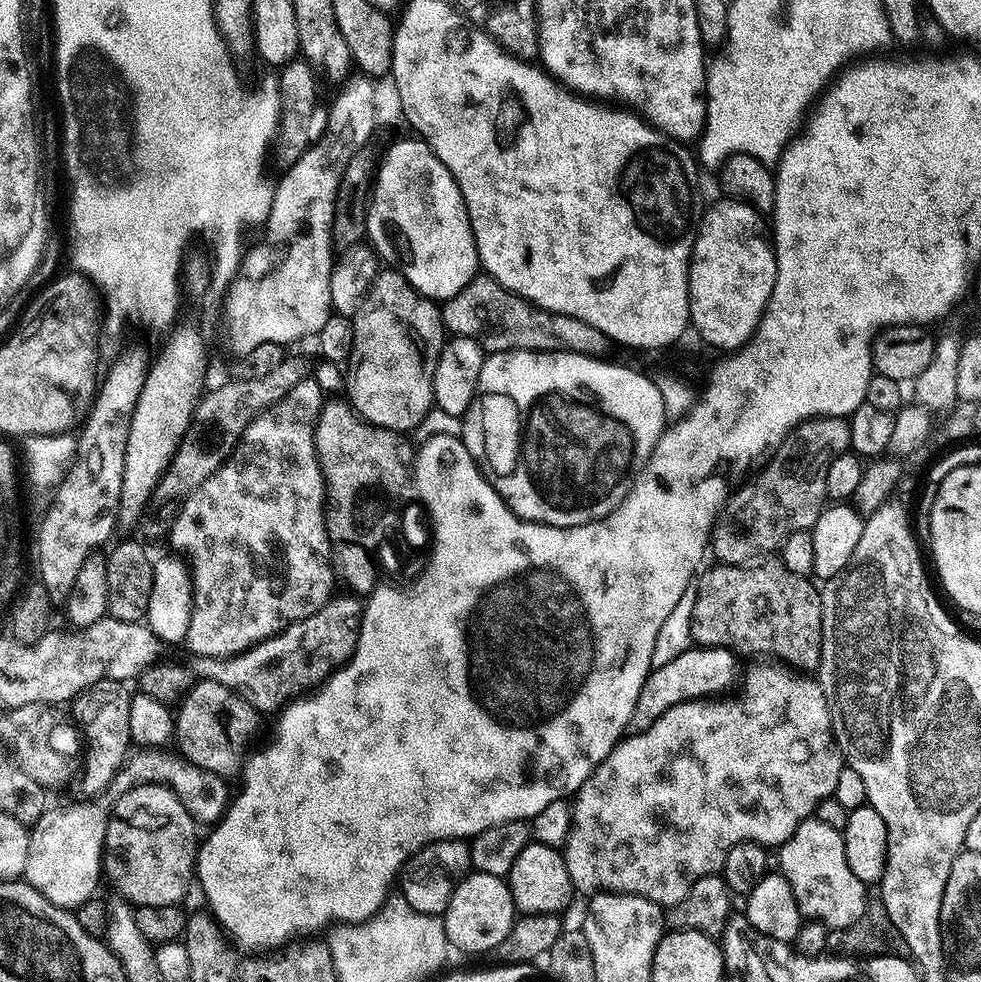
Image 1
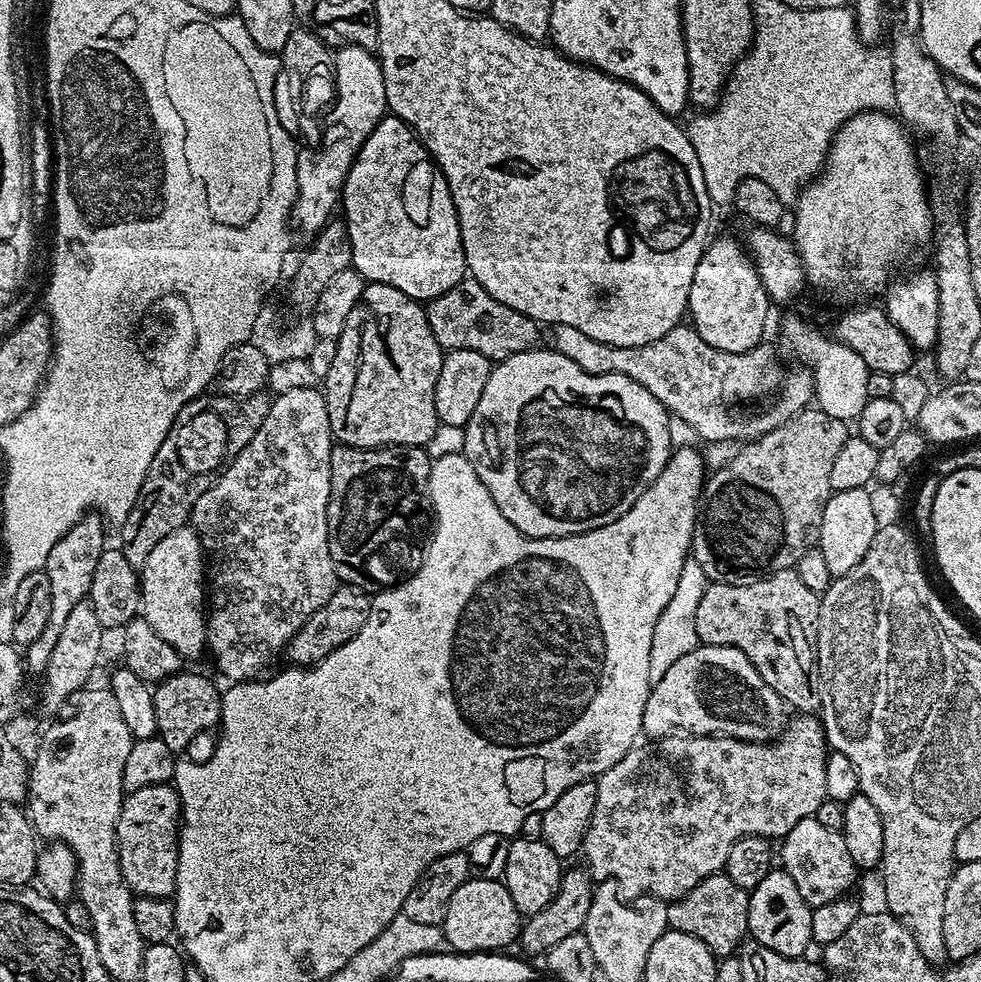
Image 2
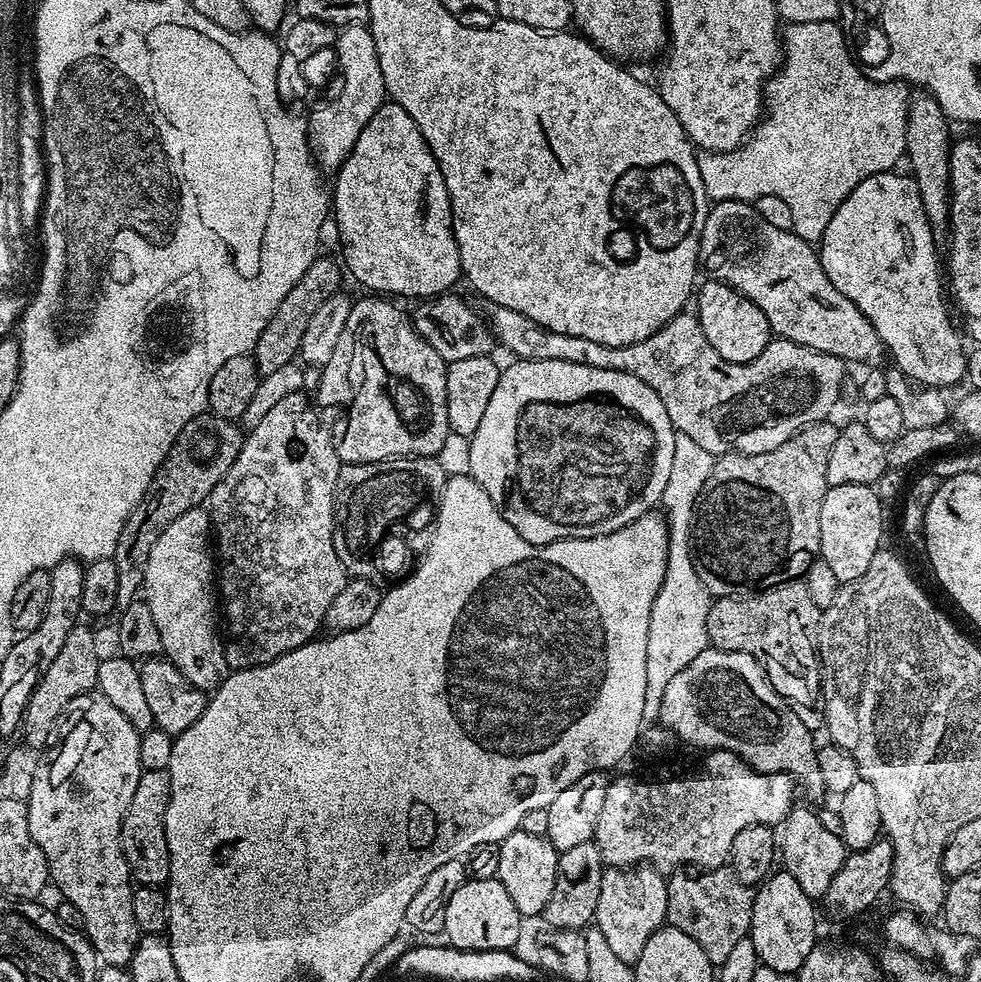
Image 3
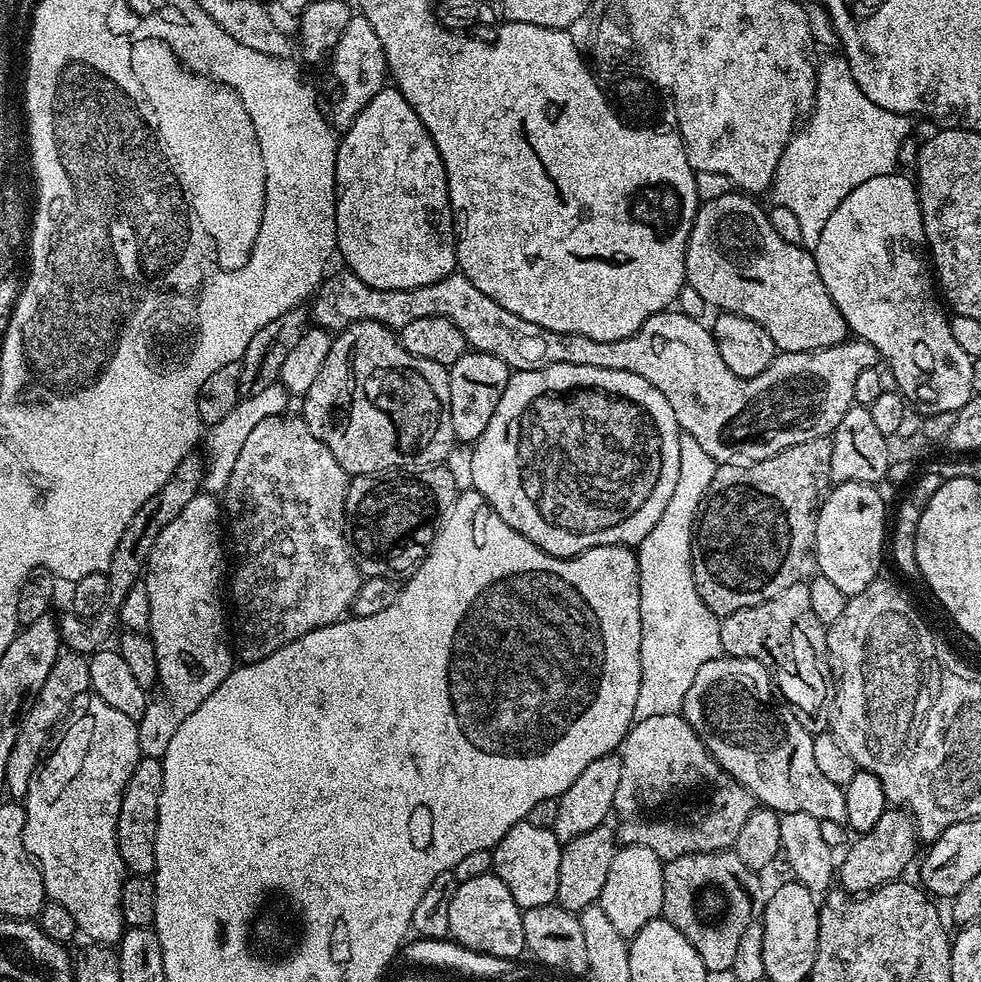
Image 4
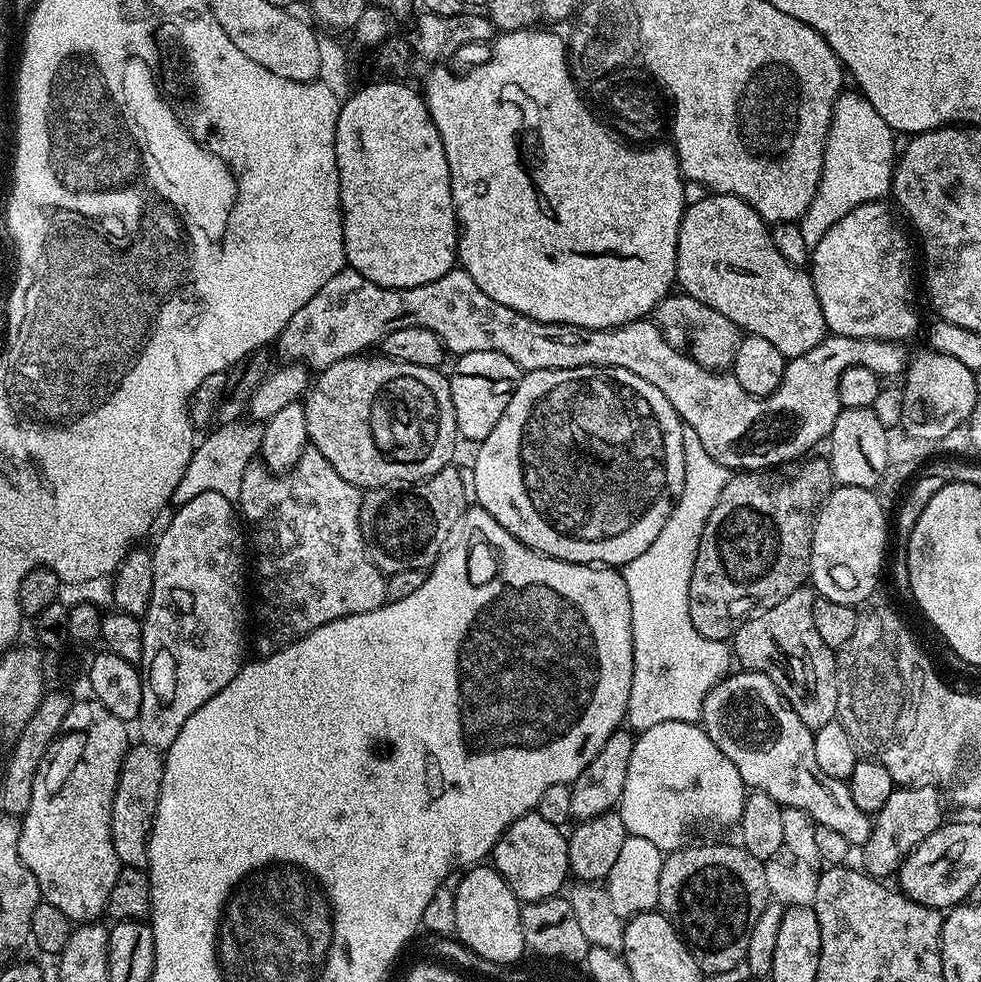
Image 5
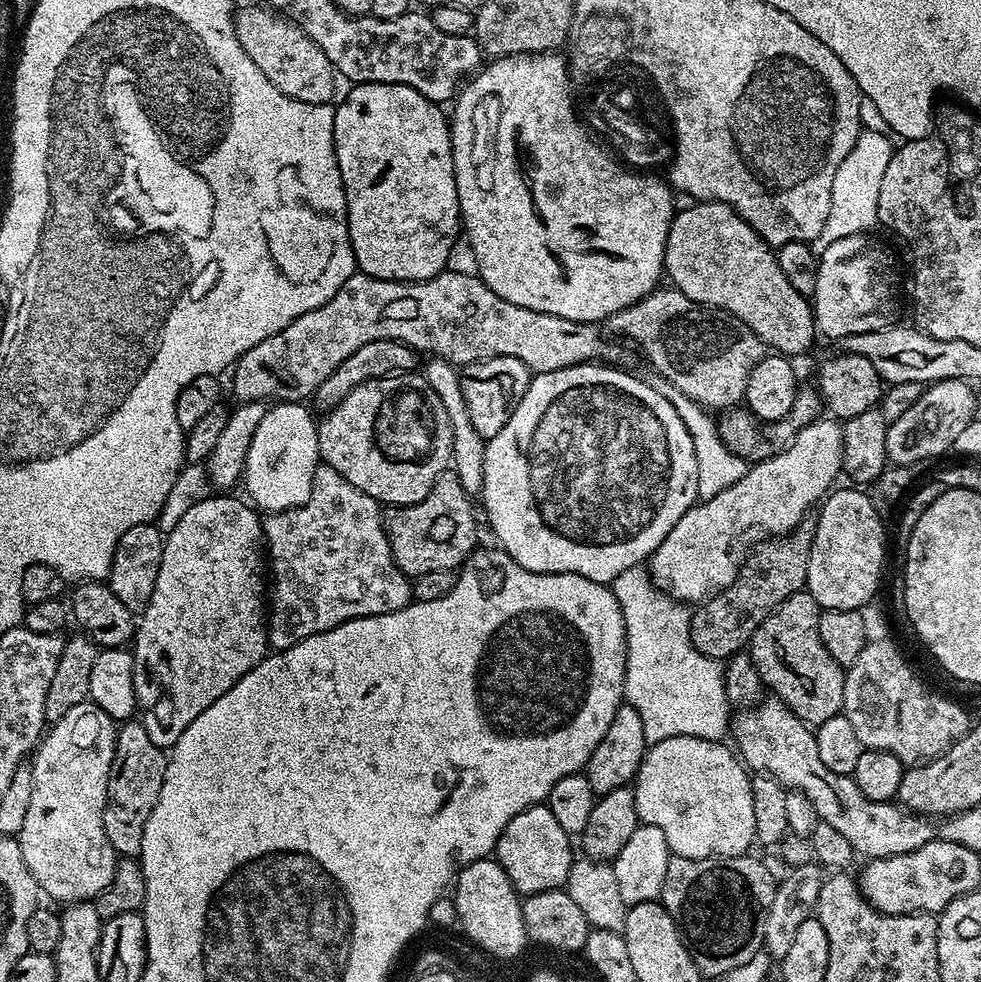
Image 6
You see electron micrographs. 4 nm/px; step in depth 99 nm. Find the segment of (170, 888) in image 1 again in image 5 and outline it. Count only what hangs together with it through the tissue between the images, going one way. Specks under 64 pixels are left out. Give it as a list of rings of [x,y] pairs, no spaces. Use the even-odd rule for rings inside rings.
[[[133,743],[124,755],[110,810],[110,834],[114,842],[114,854],[118,854],[125,868],[148,867],[148,836],[152,832],[152,823],[158,810],[158,798],[162,794],[163,773],[164,756],[149,744]]]

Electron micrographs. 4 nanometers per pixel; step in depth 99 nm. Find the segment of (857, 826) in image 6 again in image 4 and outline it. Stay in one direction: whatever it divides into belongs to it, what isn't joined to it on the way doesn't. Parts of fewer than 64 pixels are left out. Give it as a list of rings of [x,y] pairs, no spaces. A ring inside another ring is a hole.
[[[721,654],[718,659],[706,662],[706,666],[702,666],[698,674],[694,674],[694,683],[686,692],[682,715],[697,732],[698,738],[708,748],[709,754],[719,767],[725,773],[728,771],[732,775],[729,777],[735,783],[741,784],[747,792],[751,792],[763,807],[772,808],[781,814],[801,812],[820,821],[847,825],[843,787],[829,782],[818,771],[818,765],[814,763],[813,733],[804,729],[802,722],[798,722],[796,712],[787,703],[778,699],[772,677],[761,664],[727,654]]]

